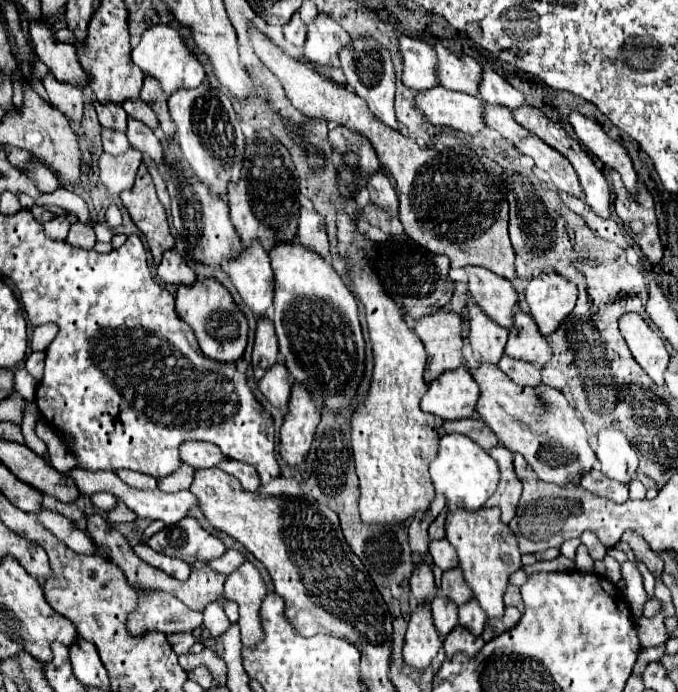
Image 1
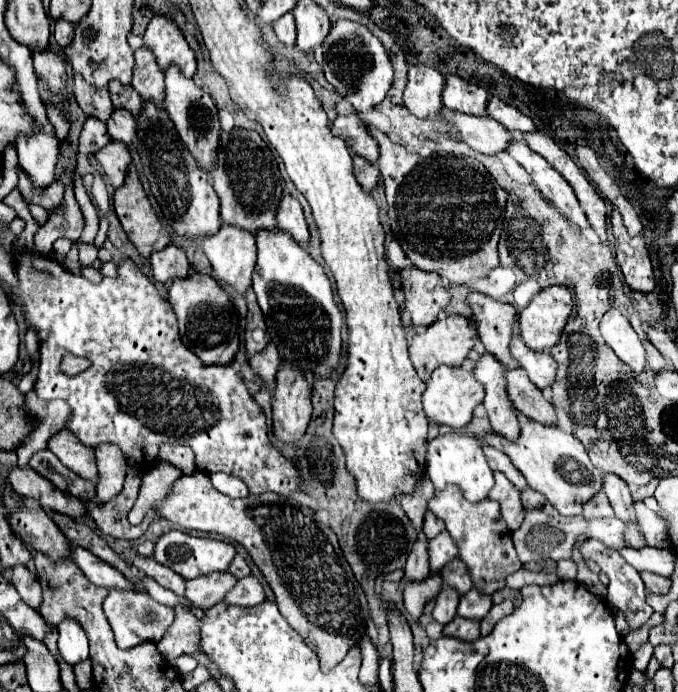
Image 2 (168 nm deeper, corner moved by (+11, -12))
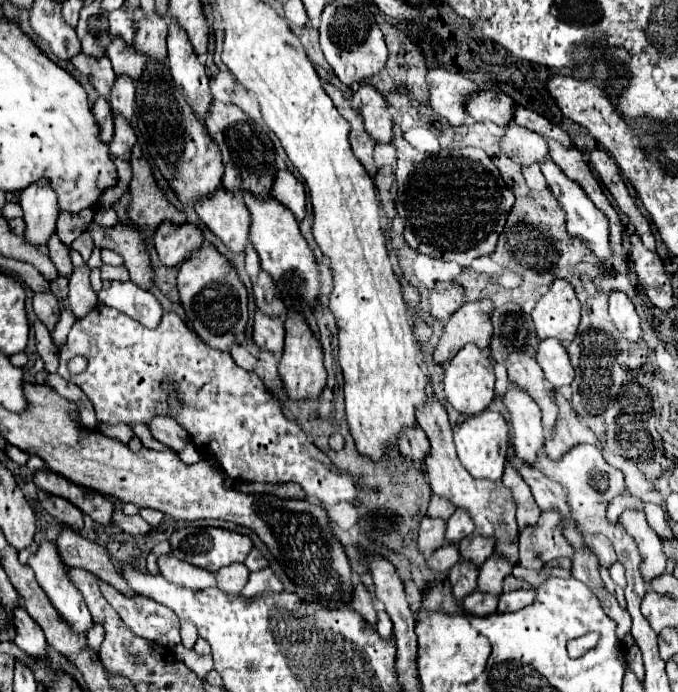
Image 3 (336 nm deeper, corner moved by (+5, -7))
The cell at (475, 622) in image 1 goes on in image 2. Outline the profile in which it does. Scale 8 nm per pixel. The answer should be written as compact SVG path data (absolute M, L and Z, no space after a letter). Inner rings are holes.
M472 588L470 592L466 592L460 598L458 614L466 616L466 618L478 618L478 620L482 620L488 614L490 606L492 606L490 596L480 596L480 592L476 592L476 588Z

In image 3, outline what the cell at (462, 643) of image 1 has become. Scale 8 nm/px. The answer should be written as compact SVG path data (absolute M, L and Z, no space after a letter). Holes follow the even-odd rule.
M480 591L470 593L464 601L462 601L462 609L470 615L492 615L496 611L498 599L494 599L492 595L482 595Z

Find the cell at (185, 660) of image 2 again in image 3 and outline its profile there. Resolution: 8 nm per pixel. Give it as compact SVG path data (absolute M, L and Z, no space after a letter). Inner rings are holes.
M182 623L182 627L180 627L180 637L182 637L182 645L186 647L186 649L194 649L194 643L196 643L196 639L198 639L198 635L196 635L196 627L192 625L192 623Z

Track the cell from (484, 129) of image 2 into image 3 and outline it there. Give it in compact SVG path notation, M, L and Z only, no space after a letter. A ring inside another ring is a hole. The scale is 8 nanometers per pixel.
M516 123L502 127L504 135L500 137L500 147L506 149L506 155L522 165L532 165L548 157L546 139L536 135L530 129L522 129Z

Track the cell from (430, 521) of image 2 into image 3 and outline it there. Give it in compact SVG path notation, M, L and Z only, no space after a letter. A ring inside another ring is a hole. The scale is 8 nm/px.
M432 495L430 507L428 507L428 517L448 521L454 511L456 511L456 507L450 507L450 503L446 503L446 499L438 499L438 495Z

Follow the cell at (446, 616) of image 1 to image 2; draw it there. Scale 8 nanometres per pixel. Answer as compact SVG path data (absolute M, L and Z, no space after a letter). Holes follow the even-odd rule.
M442 588L440 594L436 596L436 606L432 610L434 620L442 626L448 624L456 616L458 602L460 602L460 594L456 592L456 588Z

